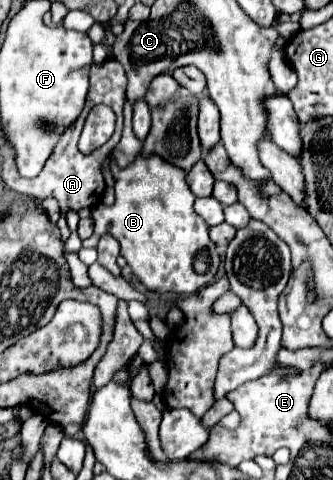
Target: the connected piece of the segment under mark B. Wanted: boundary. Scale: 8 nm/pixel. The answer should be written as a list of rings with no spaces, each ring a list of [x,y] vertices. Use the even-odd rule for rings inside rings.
[[[142,153],[124,169],[112,159],[110,171],[116,181],[116,201],[112,207],[92,209],[94,233],[83,242],[85,248],[95,248],[100,237],[110,233],[120,243],[120,255],[150,291],[190,295],[210,285],[220,257],[214,241],[208,237],[206,221],[194,211],[196,195],[186,183],[186,173],[158,155],[146,157]],[[198,265],[206,269],[198,271]]]

